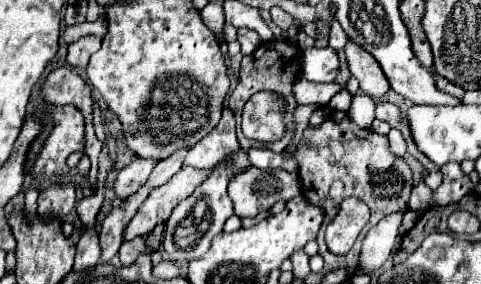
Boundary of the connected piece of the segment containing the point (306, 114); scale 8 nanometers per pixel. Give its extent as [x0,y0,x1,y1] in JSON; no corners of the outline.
[285,104,321,154]

